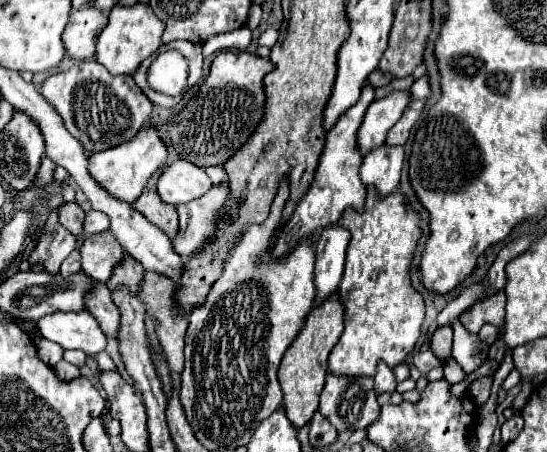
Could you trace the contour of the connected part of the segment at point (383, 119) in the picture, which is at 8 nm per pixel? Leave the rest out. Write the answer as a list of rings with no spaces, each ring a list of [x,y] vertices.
[[[405,90],[405,92],[393,92],[381,100],[375,100],[369,106],[363,118],[363,124],[357,132],[357,150],[361,156],[369,154],[373,148],[385,142],[387,132],[401,118],[409,100],[411,100],[411,94]]]

